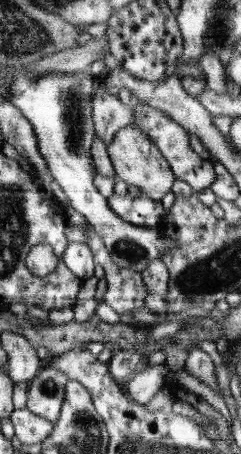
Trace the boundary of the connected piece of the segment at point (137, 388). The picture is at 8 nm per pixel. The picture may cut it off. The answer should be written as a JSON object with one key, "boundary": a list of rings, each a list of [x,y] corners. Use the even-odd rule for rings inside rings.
{"boundary":[[[154,360],[130,380],[126,393],[132,402],[144,406],[162,389],[167,373],[168,368],[158,360]]]}

